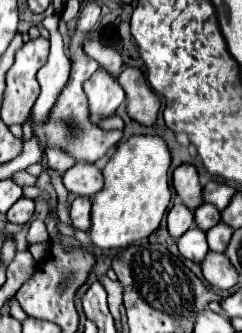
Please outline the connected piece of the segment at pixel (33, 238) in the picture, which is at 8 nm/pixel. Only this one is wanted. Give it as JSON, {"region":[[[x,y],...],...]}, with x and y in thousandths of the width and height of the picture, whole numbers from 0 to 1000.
{"region":[[[136,655],[136,661],[128,661],[128,673],[120,673],[120,697],[112,697],[112,721],[120,721],[120,733],[202,721],[202,697],[194,697],[178,661],[161,661],[161,655]]]}

